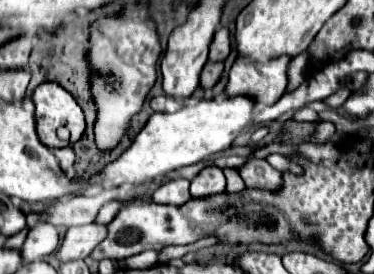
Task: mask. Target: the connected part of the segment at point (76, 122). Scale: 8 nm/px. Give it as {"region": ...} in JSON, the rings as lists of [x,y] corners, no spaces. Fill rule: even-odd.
{"region":[[[41,83],[33,91],[35,103],[35,123],[39,141],[51,149],[73,145],[85,131],[85,115],[77,101],[57,83]],[[65,125],[71,131],[69,141],[57,137],[57,127]]]}

